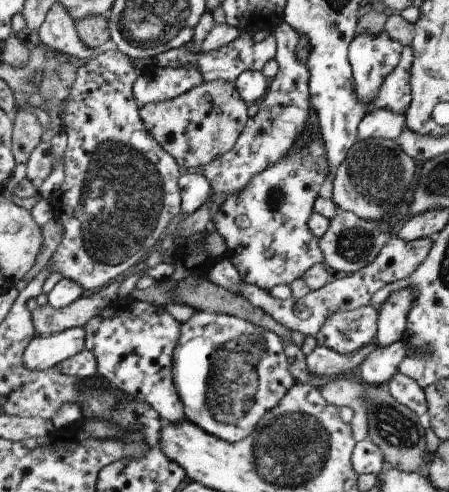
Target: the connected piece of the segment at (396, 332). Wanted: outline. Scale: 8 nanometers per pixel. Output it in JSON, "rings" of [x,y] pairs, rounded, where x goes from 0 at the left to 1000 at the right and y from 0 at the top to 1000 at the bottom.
{"rings":[[[898,583],[871,596],[857,618],[840,630],[840,669],[833,697],[840,703],[860,703],[878,693],[898,687],[904,679],[902,657],[906,657],[906,636],[911,624],[920,620],[924,608],[924,587]]]}

